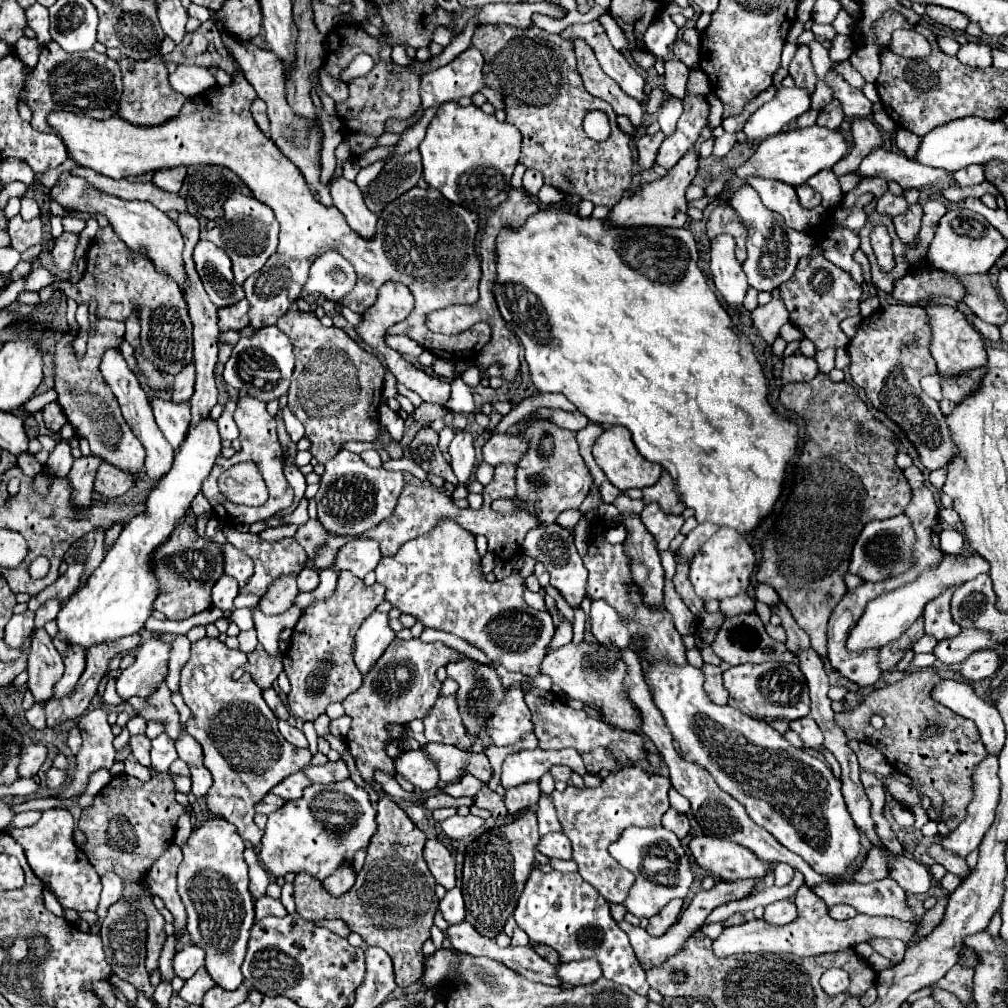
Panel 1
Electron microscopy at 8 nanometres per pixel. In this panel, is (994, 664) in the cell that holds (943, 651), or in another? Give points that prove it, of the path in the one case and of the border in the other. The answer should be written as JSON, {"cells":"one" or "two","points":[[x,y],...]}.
{"cells":"two","points":[[958,666],[963,660],[970,658],[970,655],[976,651],[986,649],[1000,651]]}

